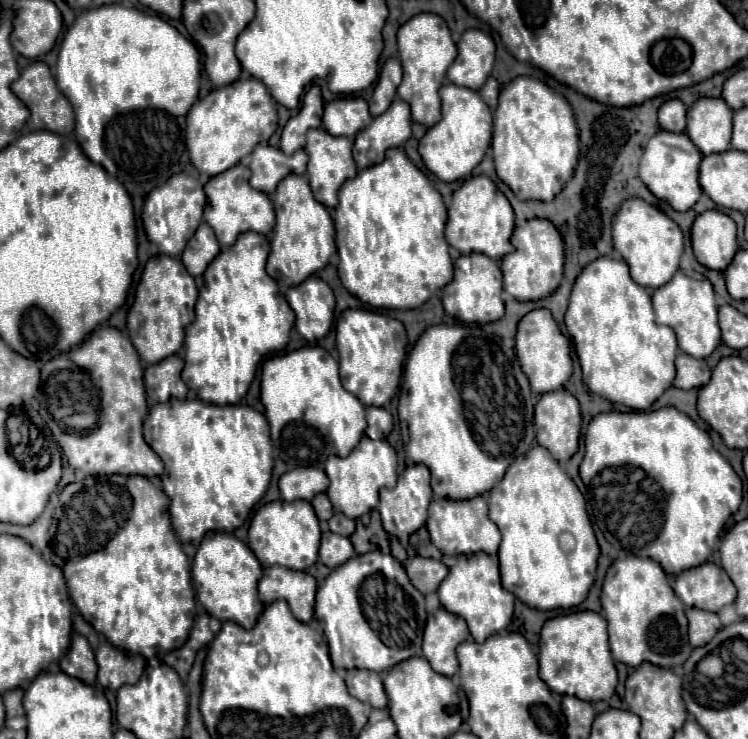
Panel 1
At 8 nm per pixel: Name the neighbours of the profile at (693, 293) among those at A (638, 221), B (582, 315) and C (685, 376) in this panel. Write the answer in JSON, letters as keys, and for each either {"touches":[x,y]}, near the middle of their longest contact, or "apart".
{"A":{"touches":[668,281]},"B":{"touches":[663,324]},"C":{"touches":[692,355]}}

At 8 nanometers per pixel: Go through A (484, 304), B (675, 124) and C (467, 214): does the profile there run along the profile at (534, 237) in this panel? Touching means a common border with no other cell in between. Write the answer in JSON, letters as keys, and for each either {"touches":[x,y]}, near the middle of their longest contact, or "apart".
{"A":{"touches":[502,276]},"B":"apart","C":{"touches":[511,244]}}

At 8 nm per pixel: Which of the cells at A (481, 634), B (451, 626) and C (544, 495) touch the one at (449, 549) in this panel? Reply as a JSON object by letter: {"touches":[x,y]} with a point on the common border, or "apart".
{"A":{"touches":[475,552]},"B":"apart","C":{"touches":[499,531]}}

